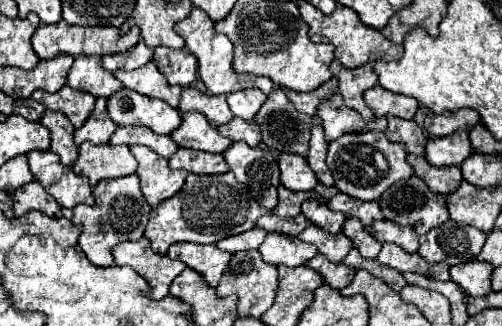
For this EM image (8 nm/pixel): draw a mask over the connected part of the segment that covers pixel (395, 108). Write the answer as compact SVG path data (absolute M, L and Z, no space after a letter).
M380 85L368 89L364 93L364 101L374 111L376 117L396 115L402 119L412 119L418 109L418 101L414 97L404 97L392 91L384 91Z

